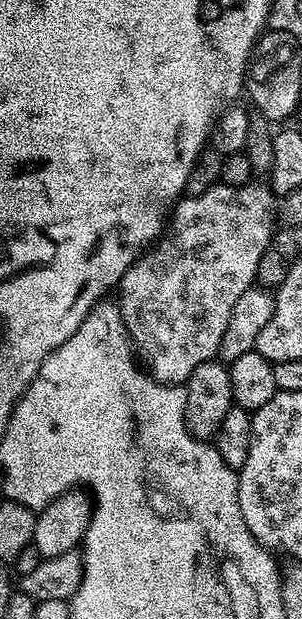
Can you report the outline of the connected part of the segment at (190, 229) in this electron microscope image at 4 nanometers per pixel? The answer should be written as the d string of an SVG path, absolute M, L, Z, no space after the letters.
M218 183L203 191L203 195L182 196L173 206L161 236L124 273L115 296L128 340L143 365L145 360L144 368L154 381L181 385L188 381L199 363L216 358L219 339L223 337L223 331L227 331L227 319L231 319L231 307L235 307L239 295L256 282L253 280L258 280L259 263L275 237L273 221L275 225L275 197L265 183Z

